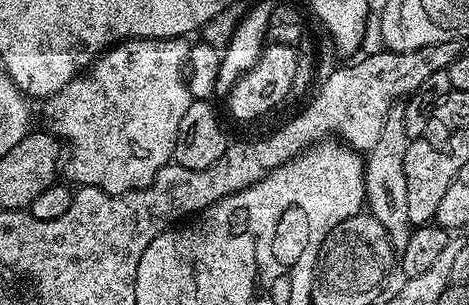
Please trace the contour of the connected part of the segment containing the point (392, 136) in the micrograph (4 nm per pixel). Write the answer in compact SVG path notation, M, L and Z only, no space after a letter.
M394 106L387 114L387 122L383 122L383 131L379 133L379 138L375 146L364 157L365 162L365 203L367 205L368 215L373 216L380 224L383 230L387 230L387 238L391 238L394 249L399 250L407 246L407 238L411 238L413 228L407 218L407 177L403 174L403 154L407 154L407 146L411 137L407 134L407 126L403 126L404 107Z

